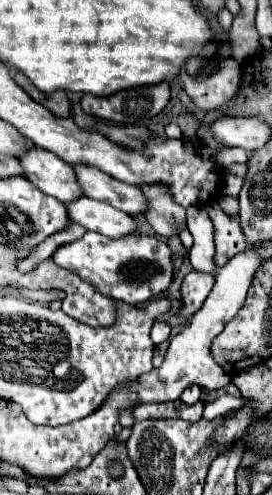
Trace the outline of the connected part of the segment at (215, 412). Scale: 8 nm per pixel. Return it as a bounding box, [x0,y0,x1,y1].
[207,394,246,418]

